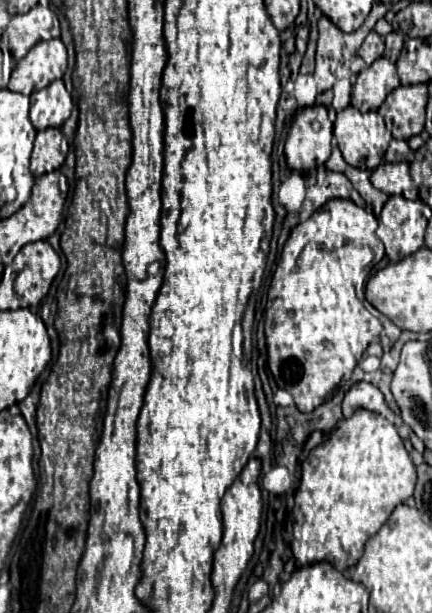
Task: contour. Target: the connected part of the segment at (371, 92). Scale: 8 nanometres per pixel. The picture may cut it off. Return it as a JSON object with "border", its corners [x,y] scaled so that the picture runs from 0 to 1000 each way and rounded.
{"border":[[[882,93],[826,122],[813,148],[813,171],[826,175],[836,184],[873,181],[896,152],[919,142],[924,126],[914,106],[900,96]]]}

